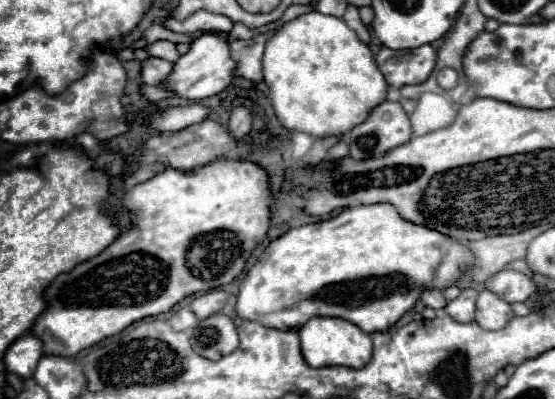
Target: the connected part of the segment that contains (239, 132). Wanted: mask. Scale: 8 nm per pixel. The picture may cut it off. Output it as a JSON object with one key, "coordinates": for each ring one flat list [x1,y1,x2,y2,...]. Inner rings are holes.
{"coordinates":[[246,106,234,108,230,114,230,122,228,122,228,130,232,130,234,138,246,138,252,126,252,114]]}

